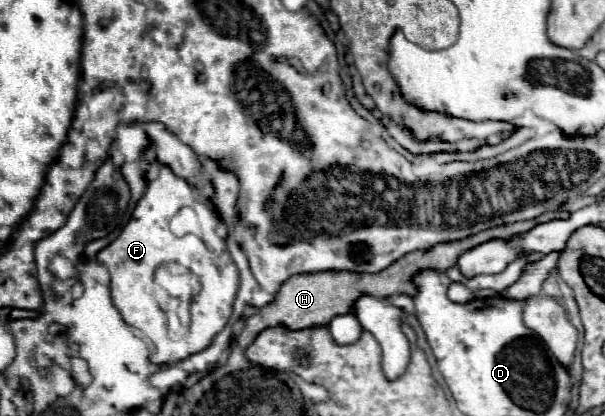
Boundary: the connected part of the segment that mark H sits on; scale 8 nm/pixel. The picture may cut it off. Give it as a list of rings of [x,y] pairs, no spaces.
[[[555,210],[555,212],[545,212],[533,220],[523,220],[523,222],[515,222],[515,224],[503,224],[503,226],[495,226],[495,228],[487,228],[479,234],[467,236],[463,240],[455,240],[455,242],[443,242],[443,244],[435,244],[429,250],[419,250],[419,252],[411,252],[403,258],[399,258],[395,264],[391,264],[389,268],[385,268],[383,272],[377,274],[357,274],[357,272],[347,272],[347,270],[327,270],[327,272],[315,272],[315,274],[299,274],[299,276],[291,276],[283,288],[277,292],[275,300],[271,304],[267,304],[265,308],[261,308],[255,316],[251,316],[245,322],[243,332],[239,334],[239,338],[235,340],[235,344],[239,348],[247,348],[261,330],[265,330],[267,326],[275,326],[275,324],[287,324],[287,328],[309,328],[315,324],[323,324],[327,326],[331,322],[331,318],[339,316],[339,314],[347,314],[351,312],[351,304],[361,296],[361,294],[369,294],[375,298],[387,298],[391,294],[403,294],[403,288],[411,286],[411,278],[413,274],[417,274],[419,270],[425,268],[435,268],[435,270],[449,270],[451,266],[457,264],[457,258],[483,244],[483,240],[491,240],[491,238],[513,238],[519,236],[523,232],[529,232],[535,224],[553,220],[553,218],[567,218],[569,212],[565,210]]]

